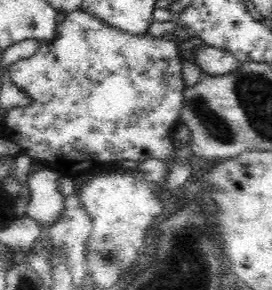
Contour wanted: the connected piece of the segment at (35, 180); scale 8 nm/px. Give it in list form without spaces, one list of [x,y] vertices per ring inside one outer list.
[[[43,167],[29,174],[29,203],[26,214],[43,226],[50,226],[60,220],[64,212],[64,196],[56,185],[59,173],[52,168]]]

